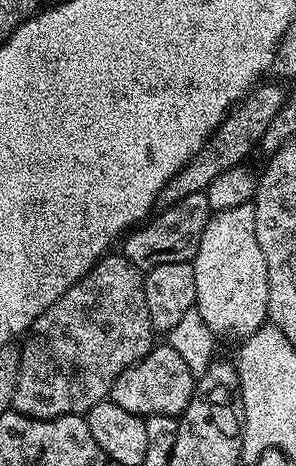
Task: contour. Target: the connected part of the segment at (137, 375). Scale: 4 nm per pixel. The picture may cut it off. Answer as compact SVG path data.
M163 342L159 348L152 347L142 360L126 368L113 382L109 398L121 410L129 410L134 416L173 416L180 417L189 406L191 396L195 393L197 380L191 374L185 359L170 344Z

